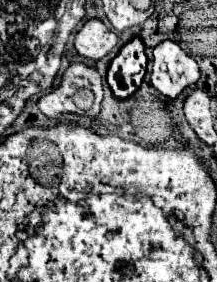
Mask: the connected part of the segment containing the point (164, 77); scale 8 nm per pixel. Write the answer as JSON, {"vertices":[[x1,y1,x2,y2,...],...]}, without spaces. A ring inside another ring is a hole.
{"vertices":[[161,41,153,49,151,83,161,95,175,99,177,95,181,95,185,87,193,85,197,79,197,61,191,55,187,55,175,41]]}

